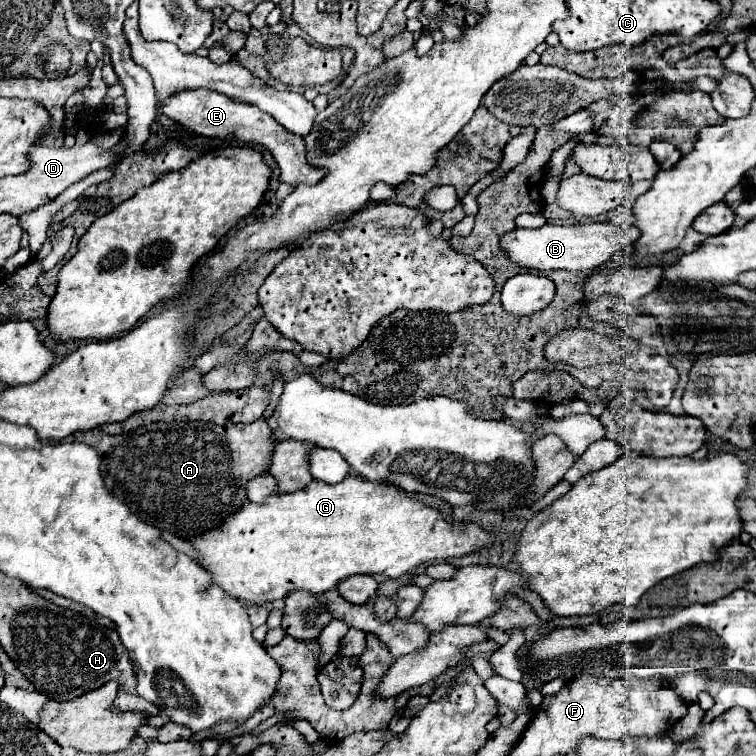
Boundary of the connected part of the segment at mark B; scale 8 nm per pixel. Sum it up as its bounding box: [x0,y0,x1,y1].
[502,222,640,272]

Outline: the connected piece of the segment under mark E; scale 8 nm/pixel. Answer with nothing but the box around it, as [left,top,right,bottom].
[162,88,326,186]

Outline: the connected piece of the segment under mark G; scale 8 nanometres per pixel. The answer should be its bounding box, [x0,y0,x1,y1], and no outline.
[188,478,494,604]

